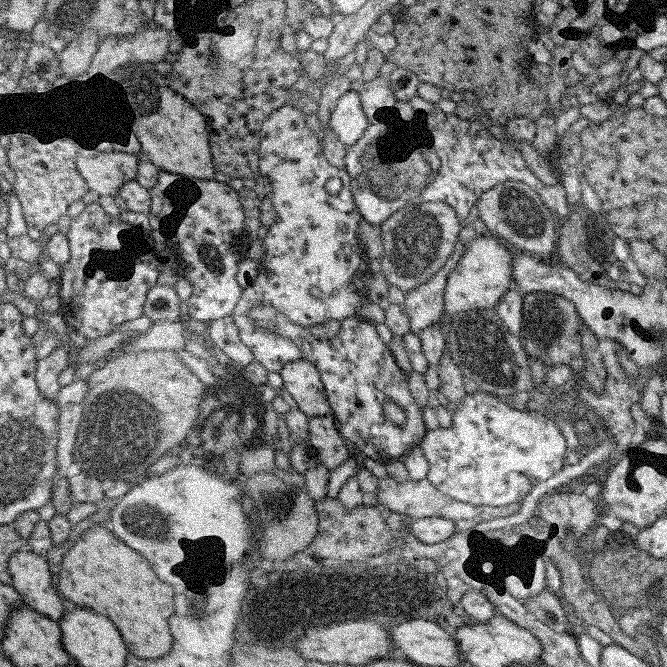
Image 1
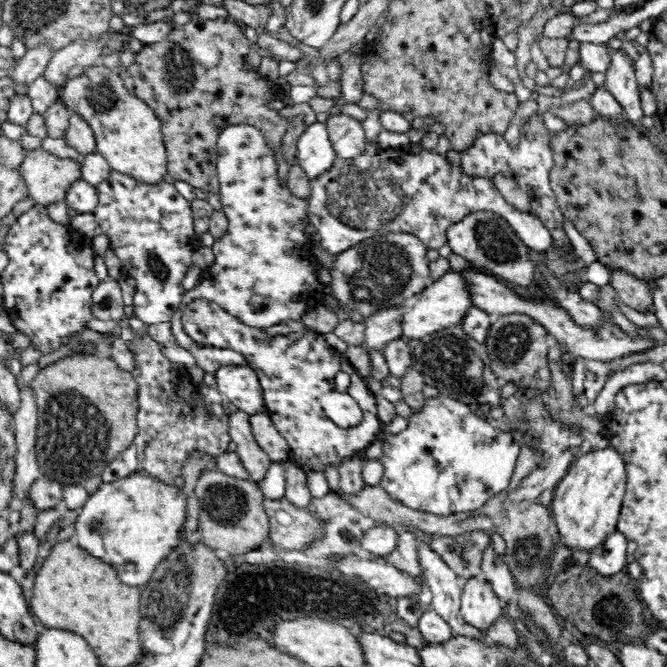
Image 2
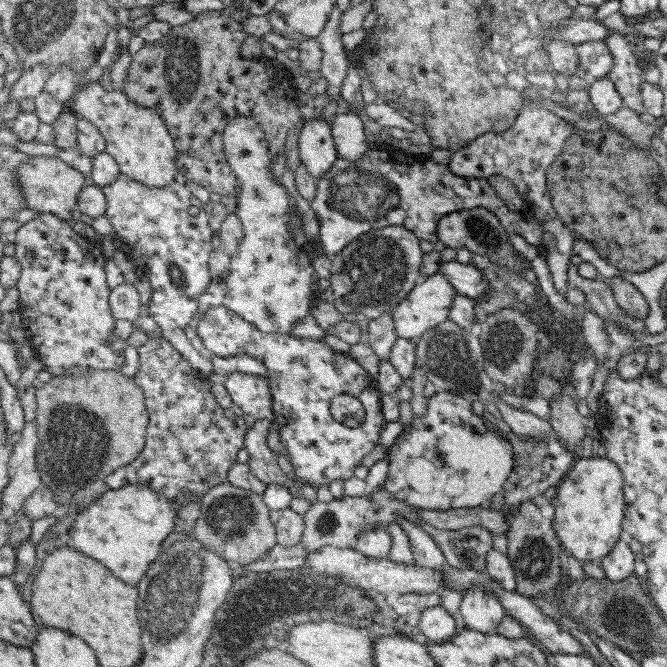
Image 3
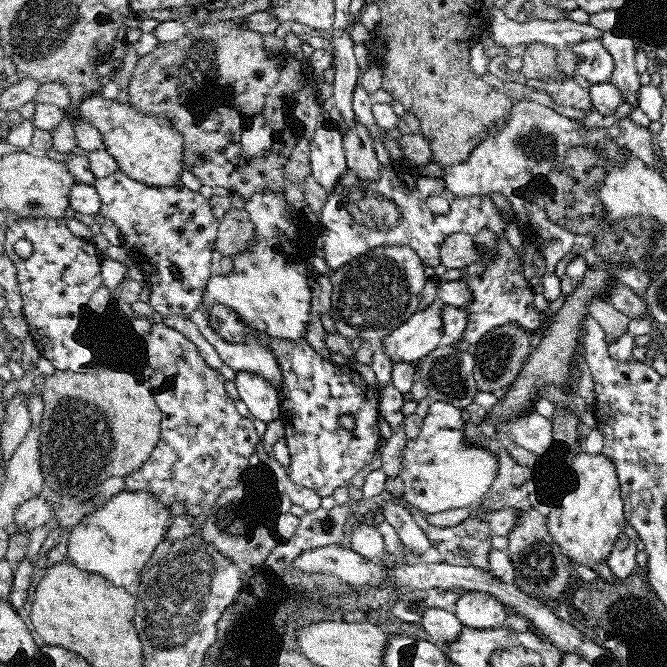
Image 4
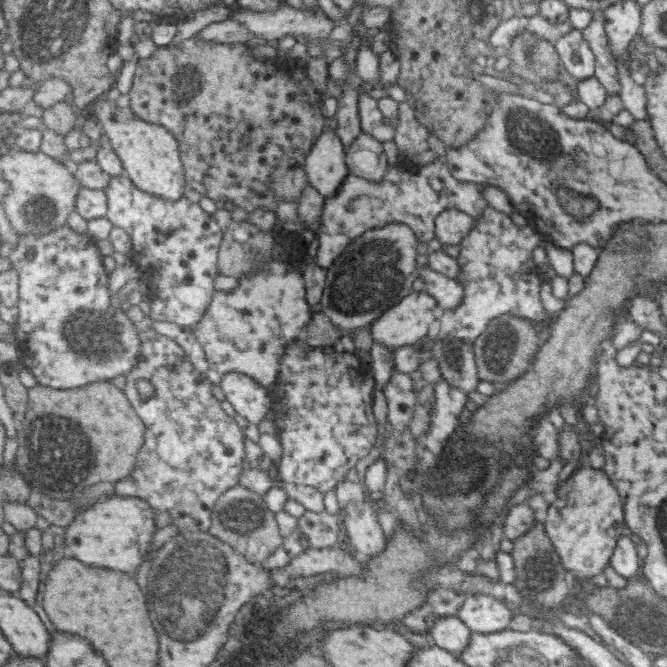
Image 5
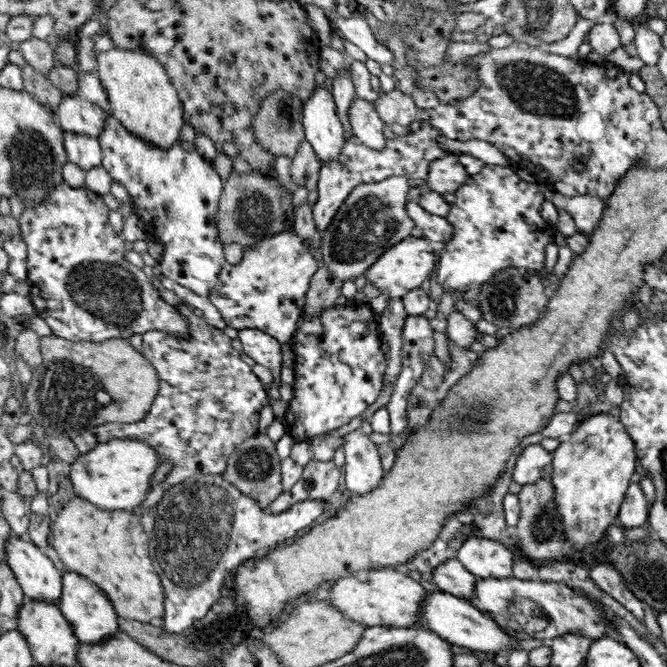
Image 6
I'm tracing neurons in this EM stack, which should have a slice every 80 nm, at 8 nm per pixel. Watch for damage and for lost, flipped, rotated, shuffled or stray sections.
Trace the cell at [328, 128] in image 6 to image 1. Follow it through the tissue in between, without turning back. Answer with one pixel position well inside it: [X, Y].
[349, 117]

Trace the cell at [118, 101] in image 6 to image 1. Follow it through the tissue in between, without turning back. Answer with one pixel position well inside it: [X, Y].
[174, 133]

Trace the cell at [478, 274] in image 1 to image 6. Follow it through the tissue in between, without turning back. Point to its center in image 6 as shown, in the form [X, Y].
[406, 267]

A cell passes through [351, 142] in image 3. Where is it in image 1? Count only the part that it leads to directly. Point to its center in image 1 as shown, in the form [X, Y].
[379, 101]

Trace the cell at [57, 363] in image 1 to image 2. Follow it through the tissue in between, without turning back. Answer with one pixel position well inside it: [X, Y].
[7, 385]

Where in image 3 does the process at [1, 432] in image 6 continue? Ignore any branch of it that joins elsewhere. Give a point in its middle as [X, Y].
[26, 480]

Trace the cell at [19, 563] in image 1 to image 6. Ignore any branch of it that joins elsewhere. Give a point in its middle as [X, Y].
[44, 583]

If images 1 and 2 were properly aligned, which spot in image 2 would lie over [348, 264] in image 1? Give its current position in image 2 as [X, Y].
[302, 277]

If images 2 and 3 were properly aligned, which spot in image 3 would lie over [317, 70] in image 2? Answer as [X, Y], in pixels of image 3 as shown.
[314, 59]

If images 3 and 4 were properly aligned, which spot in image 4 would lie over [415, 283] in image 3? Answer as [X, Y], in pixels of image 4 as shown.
[418, 305]

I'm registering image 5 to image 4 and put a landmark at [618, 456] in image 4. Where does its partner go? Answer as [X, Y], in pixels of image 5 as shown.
[620, 463]

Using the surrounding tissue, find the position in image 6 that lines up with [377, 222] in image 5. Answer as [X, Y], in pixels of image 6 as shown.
[371, 173]

